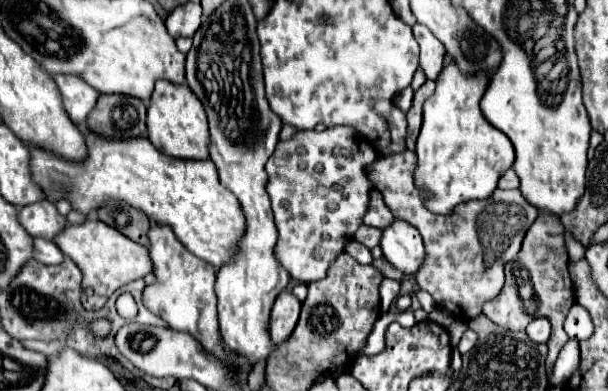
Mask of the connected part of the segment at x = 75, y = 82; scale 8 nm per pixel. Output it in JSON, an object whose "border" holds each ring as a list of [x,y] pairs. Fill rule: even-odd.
{"border":[[[57,74],[53,76],[53,80],[59,86],[61,102],[69,118],[75,124],[85,124],[85,118],[89,110],[95,106],[99,92],[91,88],[83,78],[73,76],[73,74]]]}

